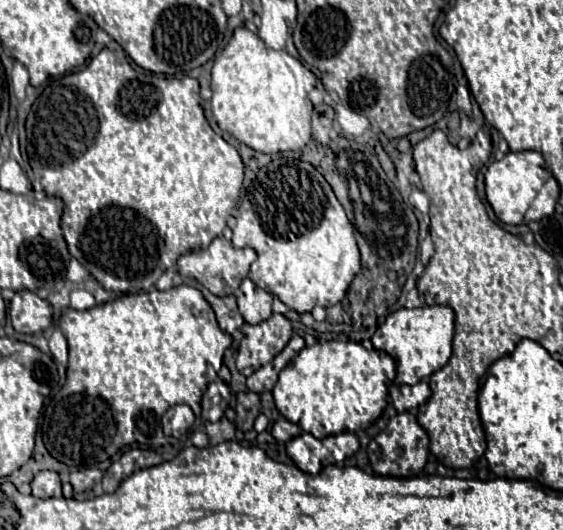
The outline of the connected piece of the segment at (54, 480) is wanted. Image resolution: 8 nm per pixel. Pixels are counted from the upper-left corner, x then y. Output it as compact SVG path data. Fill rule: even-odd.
M41 471L31 481L31 489L35 497L47 499L47 497L61 497L61 479L55 471Z

